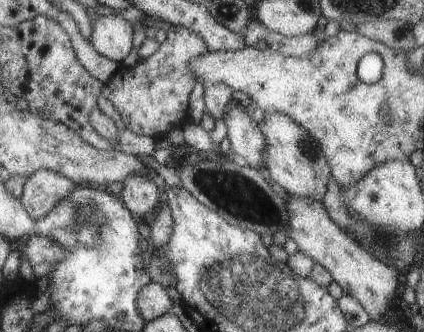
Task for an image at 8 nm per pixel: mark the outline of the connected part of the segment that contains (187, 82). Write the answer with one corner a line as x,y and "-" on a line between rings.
169,24
164,30
164,41
148,57
141,58
134,67
124,68
119,65
110,78
103,82
99,93
108,101
111,101
113,108
116,109
126,130
133,134
148,136
153,139
163,139
164,136
174,127
180,127
184,121
188,120
188,95
196,82
194,76
187,70
187,63
196,56
208,51
202,39
192,30
182,26

